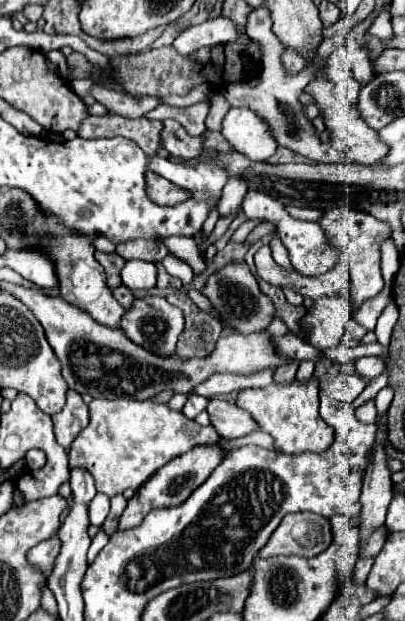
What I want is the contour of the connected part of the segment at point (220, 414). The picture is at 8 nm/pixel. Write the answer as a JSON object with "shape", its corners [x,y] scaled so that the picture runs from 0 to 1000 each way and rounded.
{"shape":[[[543,641],[519,644],[514,667],[519,667],[523,686],[548,705],[593,705],[637,692],[637,683],[627,683],[627,673],[607,660]]]}

